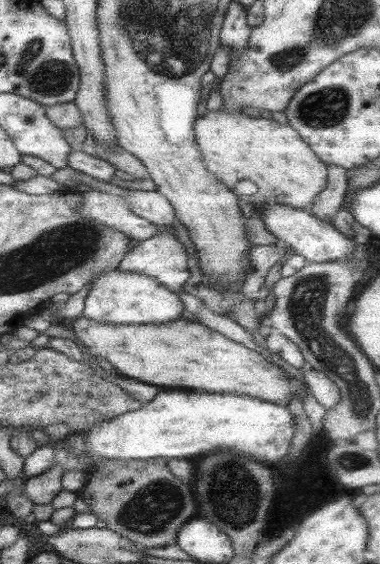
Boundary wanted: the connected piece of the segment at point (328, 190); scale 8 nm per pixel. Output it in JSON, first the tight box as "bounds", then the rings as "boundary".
{"bounds":[306,164,348,222],"boundary":[[[328,164],[326,166],[326,185],[306,208],[306,211],[323,221],[331,222],[332,214],[339,208],[346,196],[348,177],[346,168]]]}

